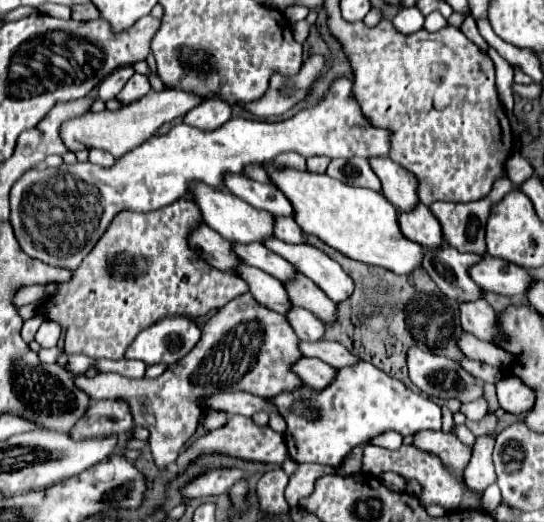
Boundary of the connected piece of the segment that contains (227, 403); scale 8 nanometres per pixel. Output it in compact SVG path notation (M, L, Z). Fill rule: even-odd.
M231 391L211 395L205 403L201 403L201 407L205 407L205 409L223 409L229 415L239 413L239 415L245 415L245 417L253 417L259 411L265 411L269 415L279 411L275 407L275 403L271 403L265 397L257 397L257 395L249 395L249 393L231 393Z

